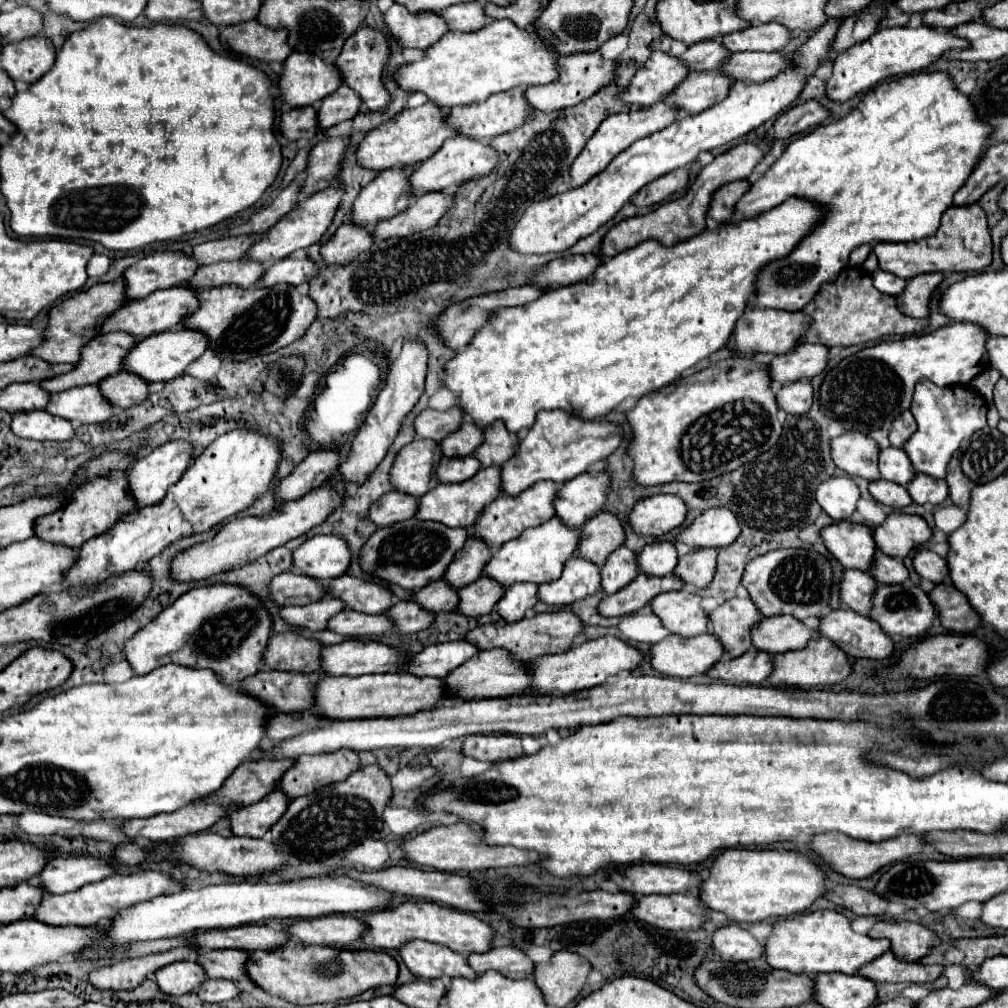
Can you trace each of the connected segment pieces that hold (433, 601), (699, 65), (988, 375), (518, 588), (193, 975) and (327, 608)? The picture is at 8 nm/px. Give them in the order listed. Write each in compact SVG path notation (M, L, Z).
M445 579L429 583L427 587L423 587L423 591L417 591L413 595L413 599L417 603L423 603L423 607L427 607L429 611L435 611L435 613L455 611L455 607L459 605L457 589L453 589Z
M719 39L713 41L701 41L695 45L689 45L685 53L679 55L679 61L689 71L715 71L715 67L731 55L725 51L725 47L719 43Z
M987 369L987 371L979 373L979 375L971 381L971 385L991 403L991 399L993 399L993 387L995 387L995 383L999 381L999 377L1001 377L1001 373L997 373L997 371L993 371L993 369Z
M515 583L515 587L507 587L503 599L497 603L497 611L503 621L513 623L523 619L539 601L535 583Z
M177 961L155 971L157 987L167 995L185 995L195 991L205 979L203 967L195 961Z
M327 597L317 603L309 603L303 607L283 607L281 617L287 619L291 625L305 627L311 631L321 631L327 627L329 619L343 611L347 605L337 597Z

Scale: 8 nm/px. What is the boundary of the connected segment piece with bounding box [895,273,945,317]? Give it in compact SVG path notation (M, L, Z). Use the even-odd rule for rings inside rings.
M925 273L919 277L913 277L907 285L907 291L903 295L897 295L897 307L911 317L929 317L929 301L931 293L937 289L937 285L943 281L943 273Z

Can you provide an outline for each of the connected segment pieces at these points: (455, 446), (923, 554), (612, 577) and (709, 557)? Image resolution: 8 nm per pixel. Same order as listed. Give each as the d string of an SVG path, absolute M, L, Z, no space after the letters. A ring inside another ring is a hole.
M465 419L459 431L451 433L447 439L441 441L441 447L443 455L447 457L465 457L473 455L475 447L479 447L481 443L483 443L483 431L471 419Z
M921 549L915 559L913 559L915 571L923 577L929 579L933 583L943 583L949 579L949 567L947 567L947 559L939 557L937 553L929 551L929 549Z
M619 547L617 551L613 551L611 559L607 559L607 563L601 567L603 591L617 593L627 583L631 583L639 573L635 559L637 559L635 551L627 547Z
M695 547L687 555L679 557L675 567L675 575L679 575L685 583L703 589L711 583L717 569L717 553L715 547Z

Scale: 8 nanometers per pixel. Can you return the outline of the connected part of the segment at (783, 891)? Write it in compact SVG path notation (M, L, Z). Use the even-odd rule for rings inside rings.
M725 849L713 861L709 877L699 885L699 897L711 911L725 913L737 923L757 923L803 913L817 897L823 897L825 875L817 863L801 853Z

